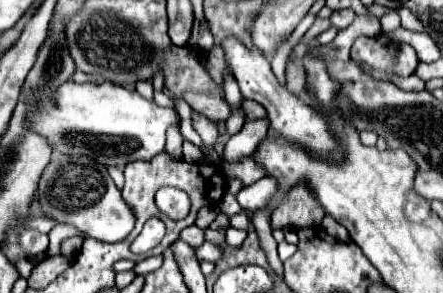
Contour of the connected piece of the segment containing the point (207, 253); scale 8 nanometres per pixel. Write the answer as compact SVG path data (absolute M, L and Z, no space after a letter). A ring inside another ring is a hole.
M204 241L204 243L195 249L195 255L198 261L206 260L216 263L221 258L221 250L217 245Z

